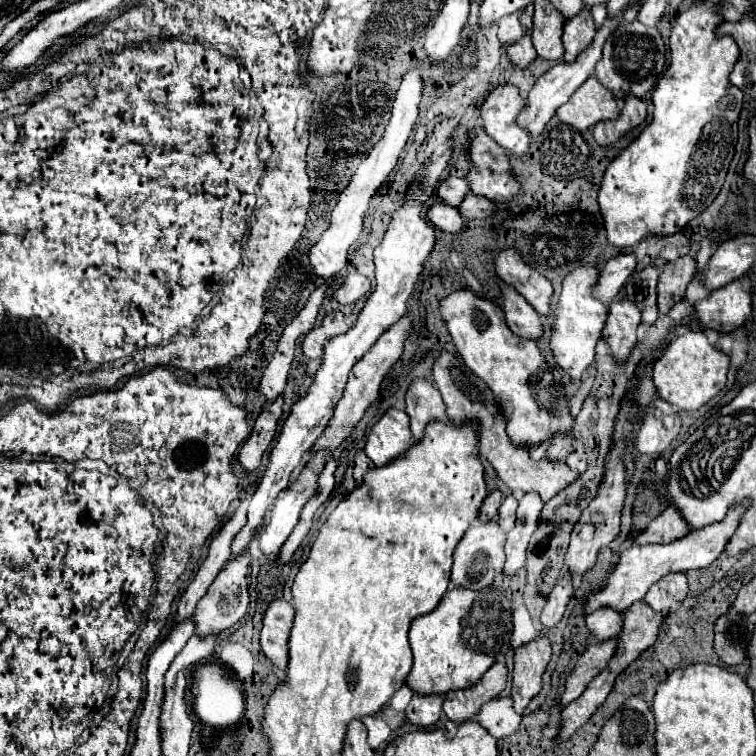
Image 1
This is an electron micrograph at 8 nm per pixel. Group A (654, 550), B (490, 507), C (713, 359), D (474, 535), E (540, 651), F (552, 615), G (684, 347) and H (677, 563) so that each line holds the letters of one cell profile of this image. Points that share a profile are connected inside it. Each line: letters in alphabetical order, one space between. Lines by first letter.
A H
B
C G
D
E
F

